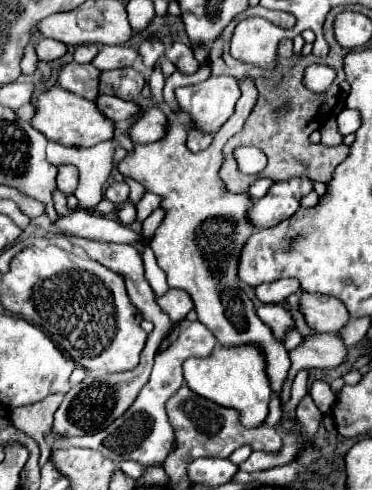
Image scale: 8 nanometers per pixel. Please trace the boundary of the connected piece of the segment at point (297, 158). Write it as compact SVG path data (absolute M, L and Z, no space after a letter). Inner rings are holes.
M235 23L229 25L227 31L223 31L221 37L211 45L211 51L209 51L211 75L231 75L239 83L245 81L245 79L253 79L259 95L257 95L255 107L253 107L251 115L247 117L243 129L237 135L233 135L223 147L225 161L223 161L223 167L221 167L221 179L225 181L227 189L233 191L233 193L245 193L255 183L255 177L247 177L247 175L241 175L237 171L237 163L233 159L233 149L237 145L255 145L267 155L269 163L267 163L265 171L259 173L259 177L267 177L271 181L285 181L285 179L291 179L295 175L301 175L301 177L309 177L311 181L321 181L327 184L331 180L333 169L347 157L349 147L333 147L333 149L331 147L313 147L309 143L309 135L313 133L313 129L317 129L317 123L321 121L321 115L329 115L331 107L337 105L337 101L339 101L341 83L345 81L343 57L347 55L347 51L343 47L331 47L331 53L325 58L319 58L313 54L307 56L297 55L297 53L293 53L292 40L283 40L277 48L279 69L275 71L275 77L273 77L275 81L265 83L265 77L261 75L259 69L243 65L243 63L239 63L237 59L233 59L229 55L229 39L231 39L233 29L235 29ZM311 63L325 63L325 65L331 65L331 67L337 69L337 79L335 79L335 83L331 85L331 89L327 93L317 95L317 93L311 93L309 89L303 87L303 83L301 83L303 71ZM283 103L289 103L291 107L285 115L277 117L277 105L283 105Z

